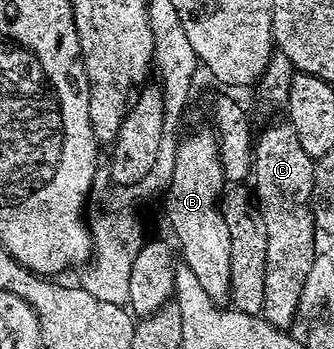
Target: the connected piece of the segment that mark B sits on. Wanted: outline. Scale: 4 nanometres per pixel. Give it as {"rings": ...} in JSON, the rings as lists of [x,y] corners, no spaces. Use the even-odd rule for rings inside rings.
{"rings":[[[198,129],[177,142],[172,181],[166,187],[164,200],[166,221],[182,251],[181,264],[186,265],[196,275],[200,288],[211,300],[222,303],[230,295],[232,239],[228,236],[228,223],[224,223],[220,204],[224,192],[220,142],[207,129]]]}

